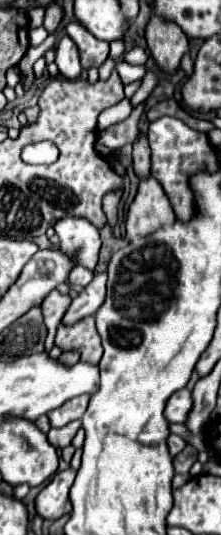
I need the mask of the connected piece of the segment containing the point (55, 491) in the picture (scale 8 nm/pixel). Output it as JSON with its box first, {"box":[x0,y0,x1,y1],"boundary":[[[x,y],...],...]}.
{"box":[37,469,77,519],"boundary":[[[65,469],[55,473],[51,483],[37,495],[37,513],[45,519],[59,519],[61,515],[71,513],[69,489],[75,481],[77,471]]]}

